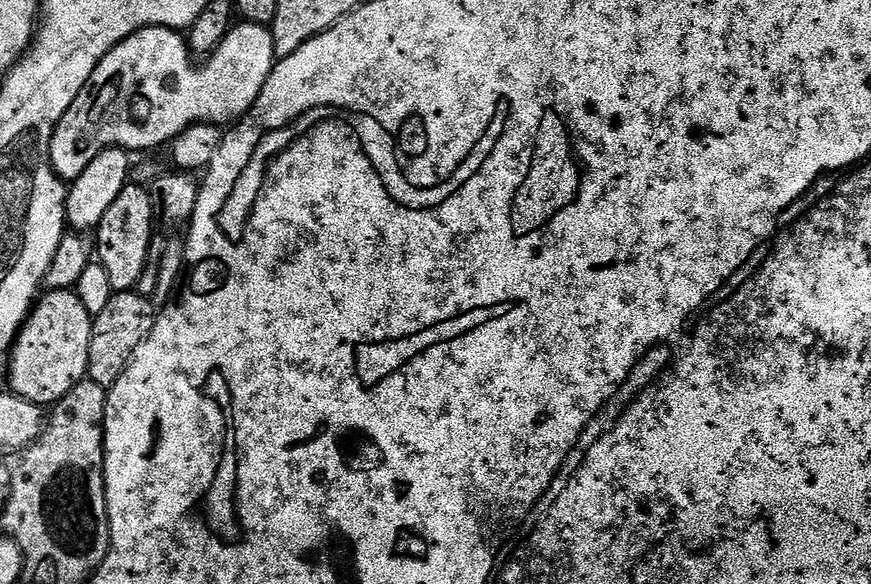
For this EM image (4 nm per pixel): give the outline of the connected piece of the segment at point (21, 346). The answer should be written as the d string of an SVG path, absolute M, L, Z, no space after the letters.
M67 288L45 291L35 301L12 341L7 357L7 387L17 396L41 406L54 405L70 394L77 382L88 375L93 319L75 291Z

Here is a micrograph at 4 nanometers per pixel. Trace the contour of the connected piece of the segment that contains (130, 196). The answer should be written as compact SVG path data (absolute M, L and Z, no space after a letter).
M130 182L94 229L94 256L106 270L113 292L131 292L142 278L152 252L152 223L155 225L157 220L158 209L152 205L151 191L143 183Z

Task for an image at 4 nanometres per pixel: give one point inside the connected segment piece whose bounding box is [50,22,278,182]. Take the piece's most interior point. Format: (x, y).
(145, 92)

